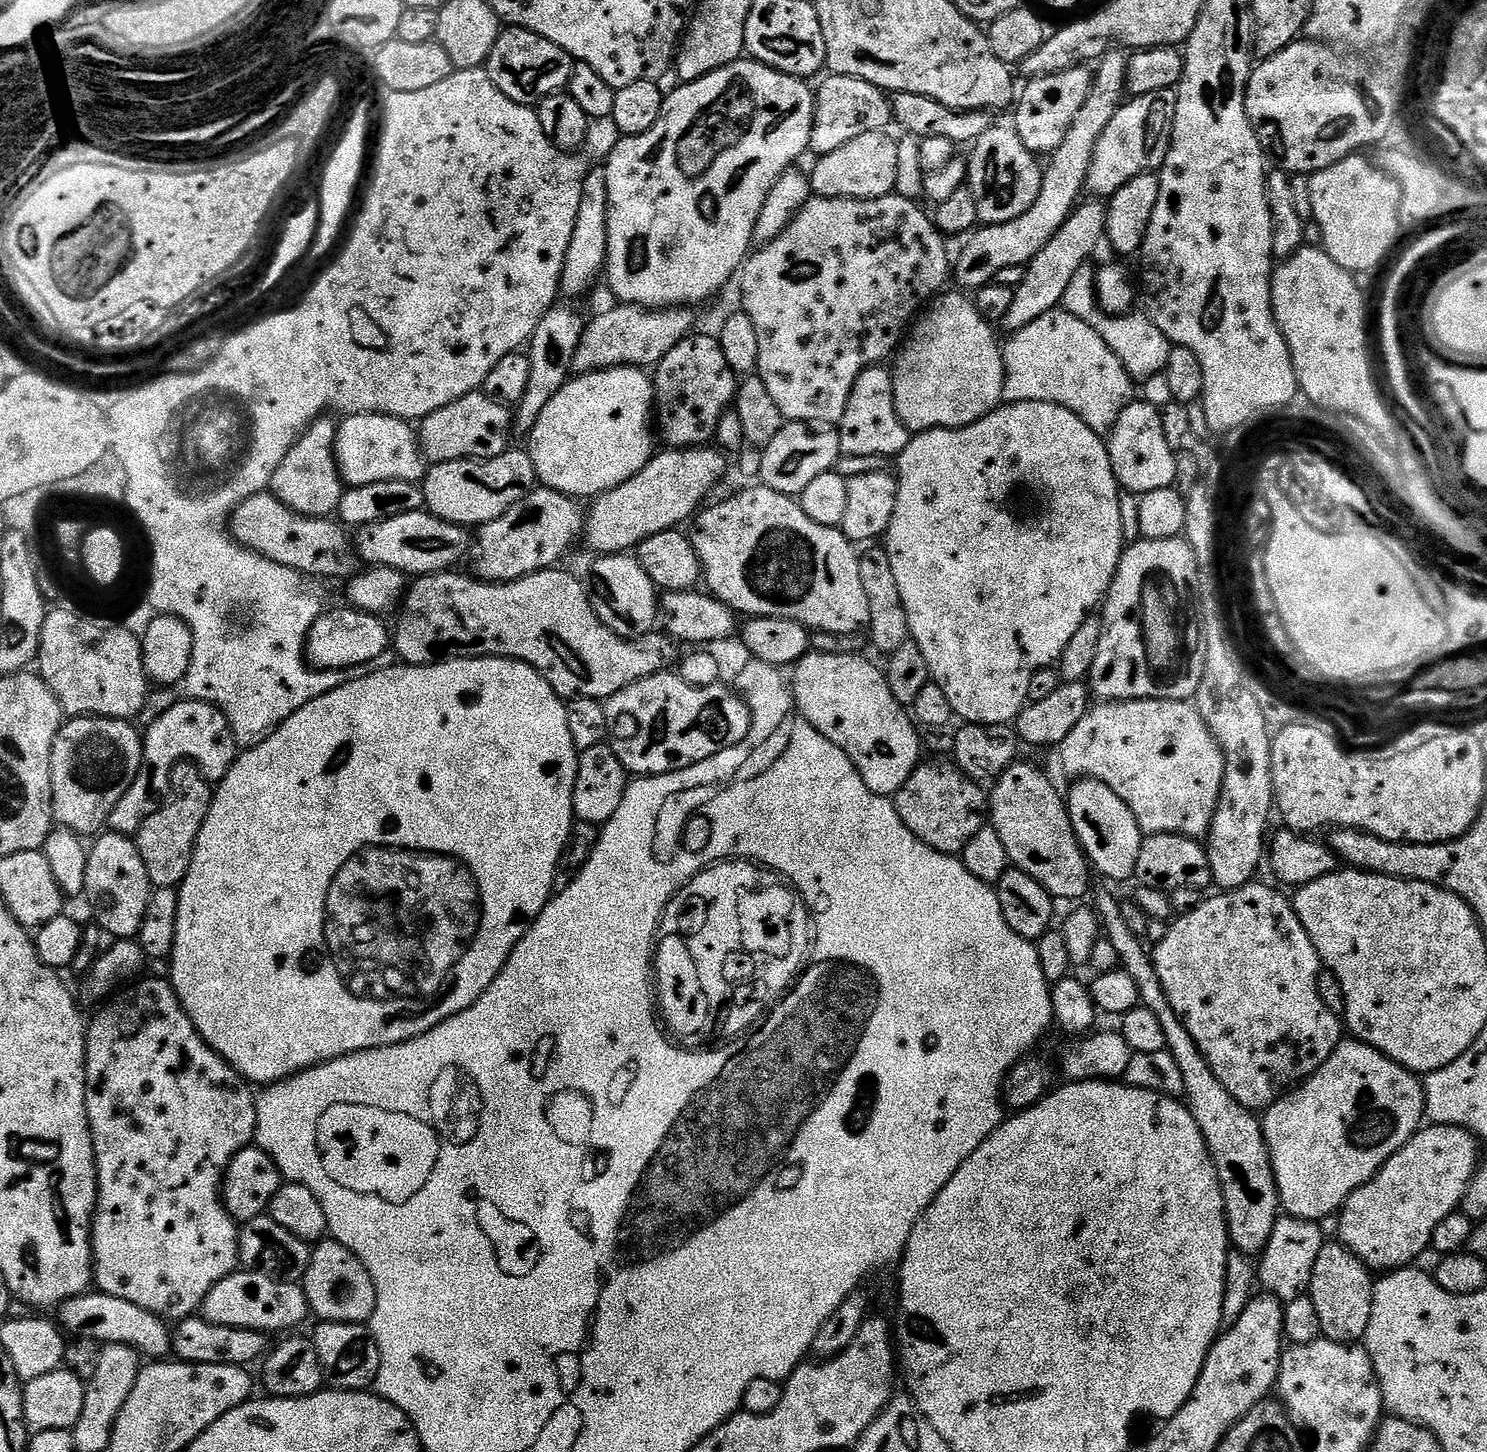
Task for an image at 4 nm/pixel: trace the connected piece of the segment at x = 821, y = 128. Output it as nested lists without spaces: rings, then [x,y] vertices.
[[[828,74],[819,81],[820,89],[815,89],[816,109],[812,123],[811,151],[817,157],[838,150],[838,146],[846,146],[846,142],[854,142],[867,132],[882,132],[893,123],[892,102],[883,88],[874,86],[862,78]]]

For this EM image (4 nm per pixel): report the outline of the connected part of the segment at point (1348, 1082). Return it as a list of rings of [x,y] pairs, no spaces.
[[[1345,1039],[1334,1050],[1334,1054],[1330,1054],[1330,1058],[1321,1066],[1314,1075],[1308,1077],[1299,1086],[1293,1087],[1291,1091],[1275,1100],[1270,1107],[1263,1113],[1262,1127],[1264,1129],[1264,1137],[1266,1138],[1266,1146],[1270,1150],[1270,1158],[1274,1166],[1274,1178],[1276,1185],[1280,1191],[1280,1206],[1287,1215],[1294,1219],[1309,1220],[1315,1222],[1324,1222],[1327,1216],[1335,1217],[1340,1209],[1344,1207],[1347,1200],[1354,1190],[1361,1188],[1366,1182],[1370,1182],[1380,1173],[1380,1168],[1388,1161],[1397,1150],[1408,1141],[1409,1138],[1415,1136],[1425,1123],[1424,1114],[1424,1085],[1421,1077],[1415,1072],[1408,1071],[1407,1068],[1400,1064],[1395,1064],[1389,1056],[1383,1056],[1378,1049],[1364,1044],[1358,1039]]]

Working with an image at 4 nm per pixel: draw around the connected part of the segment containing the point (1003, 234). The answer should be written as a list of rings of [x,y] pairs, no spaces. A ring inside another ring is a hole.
[[[1116,50],[1109,51],[1099,61],[1100,69],[1095,69],[1092,89],[1082,110],[1078,110],[1078,118],[1074,118],[1066,138],[1062,138],[1062,146],[1058,146],[1056,151],[1051,153],[1052,165],[1044,168],[1042,190],[1034,206],[1030,206],[1026,214],[1010,222],[980,226],[971,233],[967,241],[969,244],[960,252],[960,261],[957,264],[955,261],[954,264],[954,280],[962,287],[979,290],[995,281],[998,270],[1027,266],[1046,246],[1046,242],[1050,242],[1050,238],[1054,238],[1057,230],[1068,221],[1081,199],[1080,191],[1083,193],[1088,183],[1088,171],[1092,165],[1098,138],[1102,138],[1106,126],[1110,126],[1110,118],[1114,118],[1116,109],[1126,96],[1124,79],[1128,61],[1119,54],[1121,55]]]

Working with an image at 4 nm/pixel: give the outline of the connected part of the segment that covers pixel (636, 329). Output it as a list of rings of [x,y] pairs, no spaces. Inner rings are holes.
[[[615,306],[601,316],[589,319],[572,363],[577,373],[603,372],[606,368],[651,369],[660,363],[678,342],[693,335],[696,316],[691,307],[653,310],[648,306]]]

